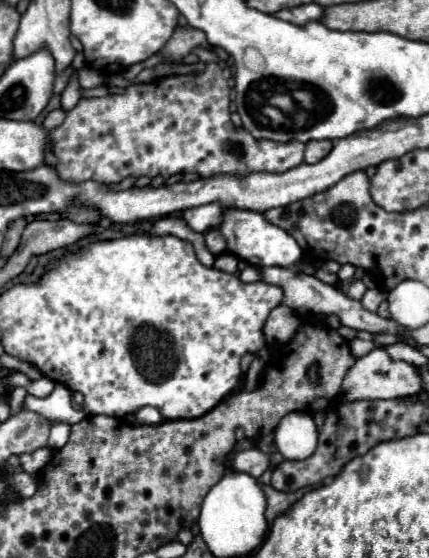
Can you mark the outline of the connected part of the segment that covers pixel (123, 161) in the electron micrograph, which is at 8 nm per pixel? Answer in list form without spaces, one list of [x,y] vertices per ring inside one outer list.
[[[206,64],[204,72],[190,72],[180,76],[166,76],[152,80],[148,84],[130,84],[122,94],[108,94],[100,98],[82,98],[70,112],[66,120],[48,132],[52,142],[52,152],[58,158],[52,166],[58,176],[66,182],[86,182],[94,180],[100,184],[116,184],[128,176],[140,178],[170,178],[174,174],[198,174],[200,178],[210,178],[218,174],[252,174],[252,172],[286,172],[300,166],[304,160],[302,142],[272,142],[256,140],[246,128],[236,128],[230,120],[230,88],[222,76],[218,64]]]

